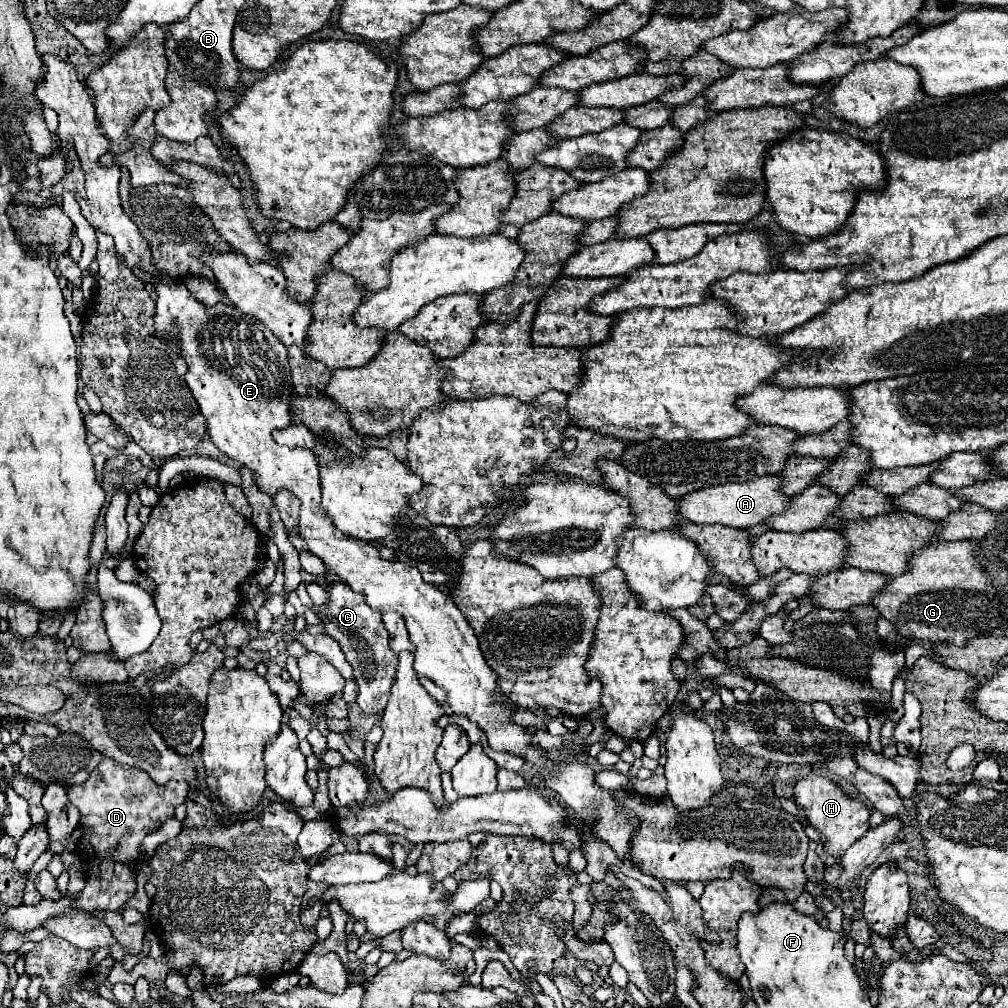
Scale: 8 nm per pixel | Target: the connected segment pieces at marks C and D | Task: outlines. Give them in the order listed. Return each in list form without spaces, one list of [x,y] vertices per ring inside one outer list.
[[[326,571],[324,589],[328,593],[328,603],[324,603],[320,607],[316,607],[316,605],[312,607],[312,611],[320,619],[318,627],[322,629],[322,633],[326,633],[338,641],[338,645],[342,647],[342,653],[346,655],[348,663],[352,665],[354,679],[358,681],[358,687],[360,687],[360,693],[356,699],[358,707],[368,715],[378,715],[384,711],[384,707],[388,703],[390,687],[394,681],[394,671],[398,665],[396,653],[388,645],[390,635],[382,623],[382,613],[378,613],[376,609],[372,609],[366,603],[364,593],[352,591],[350,585],[340,581],[332,571]]]
[[[108,757],[100,761],[86,783],[68,787],[68,799],[82,815],[80,853],[86,867],[86,887],[76,897],[76,905],[86,911],[124,907],[136,891],[136,861],[142,839],[174,817],[174,809],[186,801],[188,789],[182,781],[156,785],[142,769],[120,765]]]

